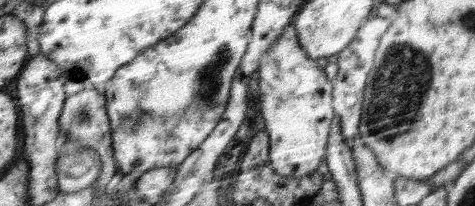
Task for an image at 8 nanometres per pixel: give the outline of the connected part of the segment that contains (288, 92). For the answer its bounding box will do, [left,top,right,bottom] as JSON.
[257,25,334,178]

